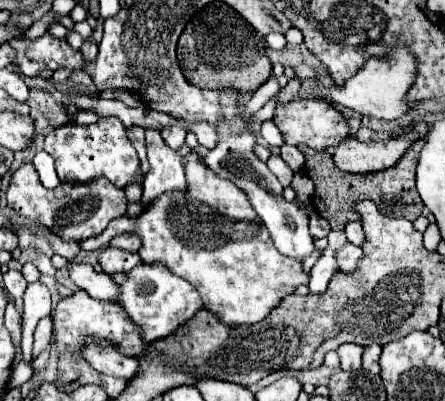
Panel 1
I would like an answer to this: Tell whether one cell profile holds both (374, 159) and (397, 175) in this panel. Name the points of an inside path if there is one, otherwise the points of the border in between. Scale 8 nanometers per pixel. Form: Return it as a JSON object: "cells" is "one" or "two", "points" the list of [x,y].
{"cells":"two","points":[[332,156],[337,169],[347,173],[376,173],[396,165],[405,154],[405,151],[415,141],[422,139]]}

